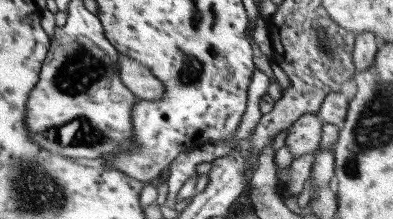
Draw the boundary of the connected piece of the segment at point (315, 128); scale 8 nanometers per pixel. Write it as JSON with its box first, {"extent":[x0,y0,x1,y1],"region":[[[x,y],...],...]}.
{"extent":[284,114,321,159],"region":[[[304,114],[287,129],[284,146],[289,148],[293,159],[315,151],[321,138],[321,122],[317,114]]]}

